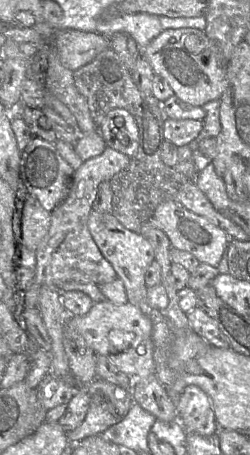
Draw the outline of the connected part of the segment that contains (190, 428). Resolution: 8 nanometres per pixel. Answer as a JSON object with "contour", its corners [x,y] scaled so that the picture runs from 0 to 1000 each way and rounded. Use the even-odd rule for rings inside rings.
{"contour":[[[784,846],[740,851],[708,881],[712,925],[748,956],[848,958],[880,945],[844,884]]]}

